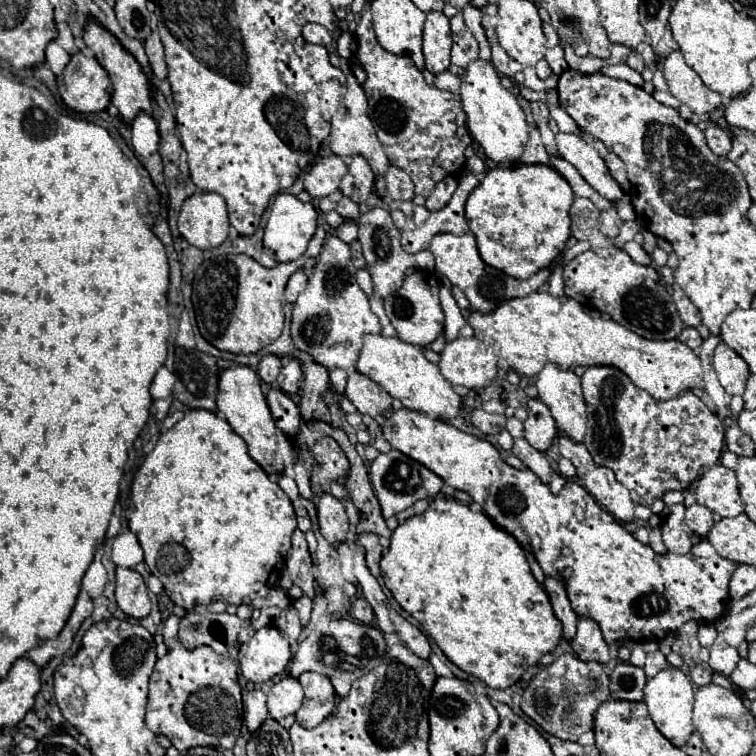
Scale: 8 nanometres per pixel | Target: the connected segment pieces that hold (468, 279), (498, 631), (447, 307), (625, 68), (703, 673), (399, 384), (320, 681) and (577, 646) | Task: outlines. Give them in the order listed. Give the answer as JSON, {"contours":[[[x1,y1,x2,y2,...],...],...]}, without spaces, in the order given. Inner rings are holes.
{"contours":[[[439,233,429,243,429,251,435,255,437,273,443,275,451,285,459,287,467,295,473,311,489,313,513,297,527,297,539,289,533,279,525,279,525,281,515,279,503,271,497,271,497,269,485,265,477,253,477,243,475,243,473,233,467,233,463,237,457,237,453,233]],[[438,496,431,500,429,509,423,513,423,515,415,515,407,521,403,521,395,531,393,531,393,537,391,537,391,547,387,551,387,555,381,559,381,575,383,575,383,581,387,585,387,589,393,593,395,601,405,609,409,615,413,615,417,621,423,626,426,634,430,636,441,650,446,655,449,661,453,661,455,665,459,665,463,671,467,671,469,675,475,675,479,677,481,681,485,681,491,689,507,689,511,687,525,671,527,665,533,665,537,663,545,653,553,651,555,645,559,643,559,637,561,637,561,625,559,625,559,619,553,615,551,611,551,604,549,603,549,597,545,595,543,587,535,581,535,577,531,575,531,569,529,569,529,561,527,561,527,555,525,555,525,549,519,545,519,541,515,537,511,537,507,531,499,529,482,509,476,507,471,508,467,504,459,503,451,497]],[[445,281,441,287,441,307,445,313,445,339,451,341,459,335,463,325,467,325,465,311,457,305,457,301,451,295,451,285]],[[625,62,617,65,605,66,600,70,606,76,625,80,635,86,642,87,644,84,644,79,641,74,633,71]],[[693,667,691,669,691,673,689,673,689,677,691,677,691,681,695,683,695,685,699,685,699,687,705,687,705,685,709,685,711,681,713,681,713,671,711,669,703,669,703,667]],[[367,335,355,369,379,383,393,397,393,409,407,407,435,419,455,417,459,413,461,399,455,393,453,385,441,375,439,367,423,355,423,349,419,349,417,345,405,343,397,337]],[[303,673,299,681,305,689,305,701,303,701,303,707,295,713,295,717,303,727,315,727,335,707,333,685,321,673]],[[579,619,577,621,577,635,571,641,573,655,581,661,597,661,607,663,609,661,609,645,603,639,601,629,591,619]]]}

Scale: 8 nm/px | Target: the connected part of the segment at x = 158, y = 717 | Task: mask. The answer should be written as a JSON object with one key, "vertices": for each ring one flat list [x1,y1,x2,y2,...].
{"vertices":[[175,643,171,651,161,657,155,665,149,683,149,703,145,723,155,735,165,735,179,751,189,751,195,745,231,749,241,735,245,705,241,699,239,673,237,673,237,649,231,649,227,655,217,655,211,647,185,649,181,643]]}

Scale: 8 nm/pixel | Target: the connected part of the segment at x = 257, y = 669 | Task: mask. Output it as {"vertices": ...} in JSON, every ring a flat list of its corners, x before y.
{"vertices":[[275,625,261,627,239,653,239,669,251,683,263,683,287,669,289,639]]}

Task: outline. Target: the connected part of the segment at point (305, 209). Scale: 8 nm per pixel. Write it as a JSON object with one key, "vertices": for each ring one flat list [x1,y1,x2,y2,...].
{"vertices":[[279,193,273,201,273,207,265,225,263,247,273,257,275,263,293,261,307,251,307,245,313,239,315,229,317,229,317,209,311,203,305,203,291,193]]}

